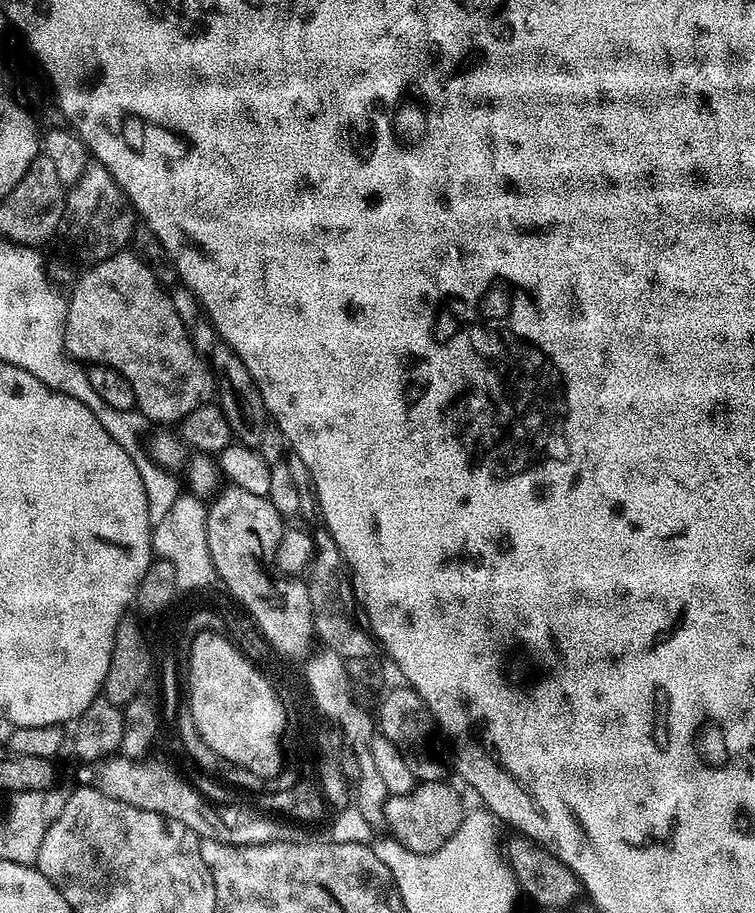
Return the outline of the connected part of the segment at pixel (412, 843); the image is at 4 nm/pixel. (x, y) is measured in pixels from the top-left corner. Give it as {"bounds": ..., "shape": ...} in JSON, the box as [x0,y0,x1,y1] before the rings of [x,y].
{"bounds":[384,780,466,854],"shape":[[[435,780],[429,784],[417,783],[410,794],[389,796],[384,804],[384,820],[392,830],[391,839],[397,840],[403,848],[414,854],[436,852],[458,830],[464,820],[466,807],[460,796],[448,785],[448,782]]]}

